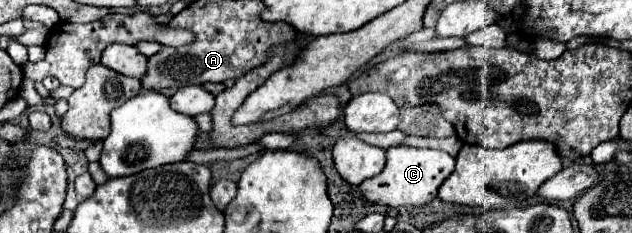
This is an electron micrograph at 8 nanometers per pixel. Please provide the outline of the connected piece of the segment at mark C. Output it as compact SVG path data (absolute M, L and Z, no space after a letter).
M389 147L385 169L377 177L363 181L359 185L359 191L371 203L387 207L401 207L401 205L419 207L431 203L437 197L437 189L453 169L455 169L455 159L445 151L417 149L417 147Z

